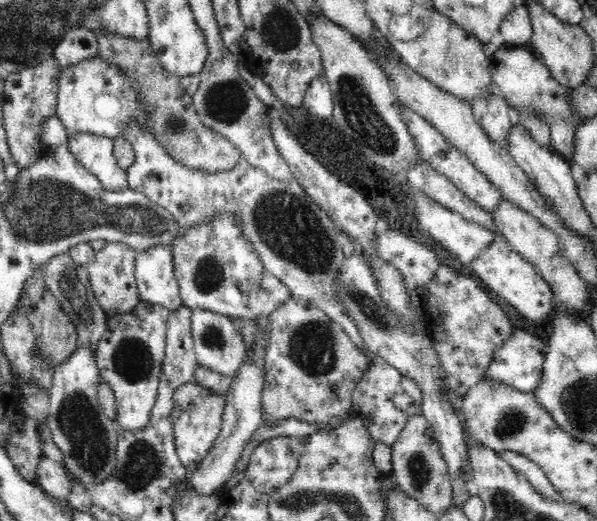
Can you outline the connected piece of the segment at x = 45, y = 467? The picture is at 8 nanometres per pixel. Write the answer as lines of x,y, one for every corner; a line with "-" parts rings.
42,456
36,470
36,480
37,486
53,500
69,500
74,479
63,463

